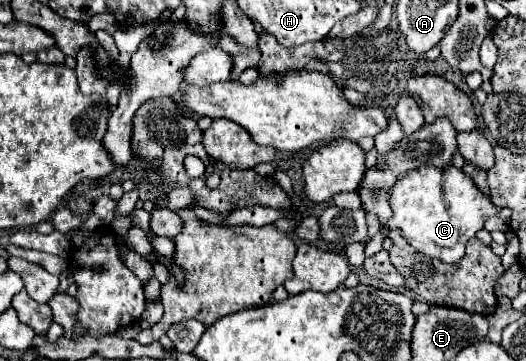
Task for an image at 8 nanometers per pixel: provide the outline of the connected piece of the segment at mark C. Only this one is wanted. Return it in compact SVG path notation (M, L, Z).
M425 165L417 171L401 175L391 189L391 207L393 219L387 223L387 229L399 227L401 235L417 251L443 263L461 261L465 255L465 243L485 227L489 217L499 213L499 207L493 205L473 179L455 165L443 169Z

